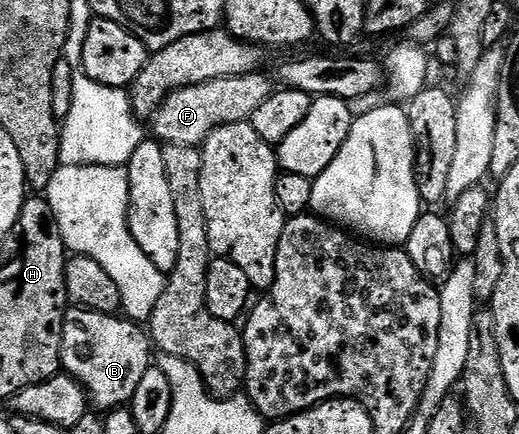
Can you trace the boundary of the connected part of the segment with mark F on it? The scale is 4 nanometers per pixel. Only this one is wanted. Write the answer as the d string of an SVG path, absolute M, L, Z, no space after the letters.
M257 70L244 76L227 76L179 88L165 98L162 106L153 114L151 135L161 145L177 144L195 148L203 145L204 139L222 126L251 121L254 110L258 110L258 106L262 106L262 102L266 102L266 98L270 98L274 91L271 78L262 73Z

